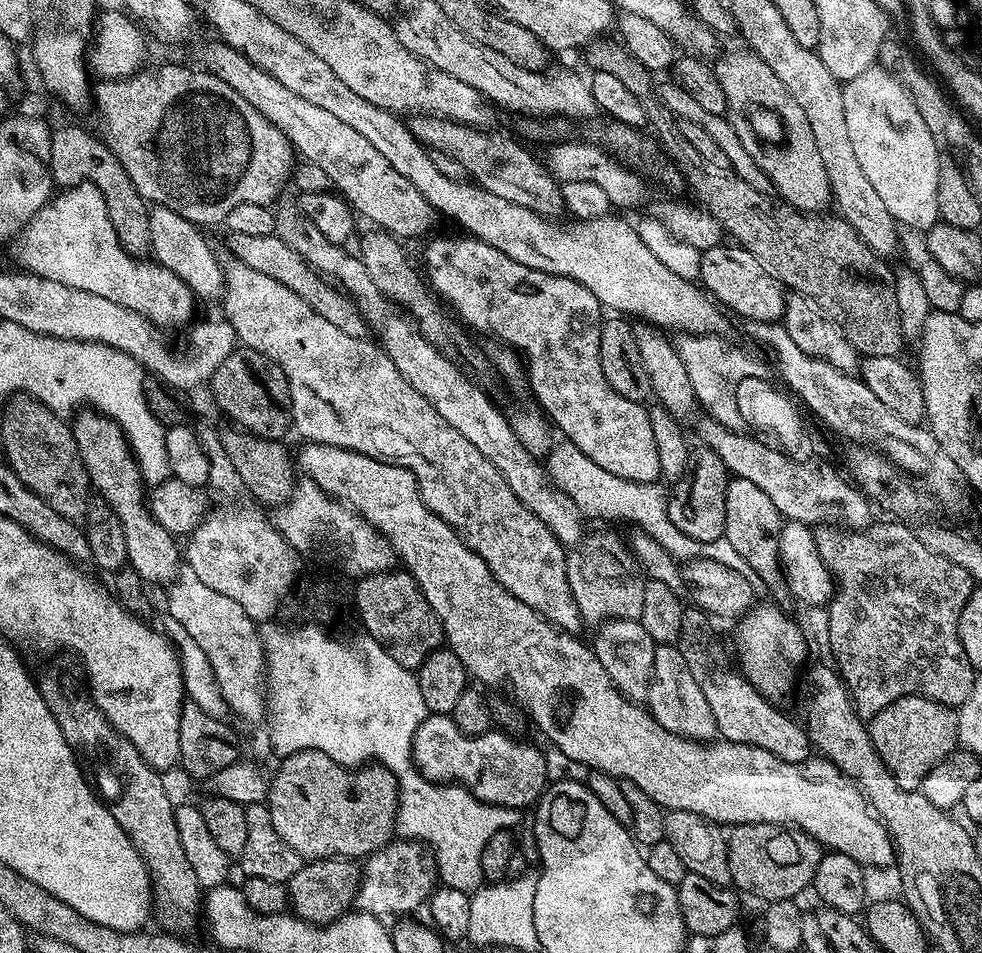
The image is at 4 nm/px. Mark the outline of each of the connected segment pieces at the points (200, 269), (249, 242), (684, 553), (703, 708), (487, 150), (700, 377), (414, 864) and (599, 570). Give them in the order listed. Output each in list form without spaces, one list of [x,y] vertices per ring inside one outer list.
[[[161,204],[149,207],[148,218],[152,243],[150,252],[156,263],[178,274],[178,278],[190,286],[192,295],[201,301],[212,300],[215,296],[217,299],[224,290],[224,265],[221,257],[216,257],[215,250],[208,245],[207,238],[200,233],[203,231]]]
[[[228,232],[226,238],[228,248],[232,251],[229,253],[246,266],[250,266],[250,270],[258,270],[258,274],[264,274],[266,278],[274,278],[274,282],[280,282],[282,286],[286,286],[286,290],[292,290],[294,294],[298,294],[302,302],[309,304],[322,318],[326,318],[326,322],[338,326],[338,330],[342,330],[345,334],[365,335],[366,325],[352,297],[341,292],[335,284],[319,276],[300,255],[290,250],[290,246],[286,246],[286,242],[282,242],[280,236],[261,234],[250,238],[246,234]]]
[[[565,439],[553,443],[552,451],[546,457],[546,471],[548,479],[576,503],[585,519],[624,519],[630,522],[629,525],[654,537],[656,542],[666,549],[676,561],[687,562],[695,560],[699,556],[710,557],[712,561],[721,562],[745,578],[750,585],[753,597],[762,598],[767,595],[765,582],[762,578],[758,578],[758,574],[750,569],[749,563],[728,545],[727,540],[722,538],[714,541],[711,545],[704,545],[677,530],[669,520],[668,492],[666,488],[663,488],[663,486],[665,487],[663,483],[647,484],[646,482],[630,482],[626,478],[618,478],[618,474],[610,474],[610,470],[602,470],[602,466],[598,466],[598,462],[590,462],[590,458],[586,458],[586,454],[582,454],[582,450],[578,450],[578,446],[574,446]]]
[[[662,644],[654,650],[646,707],[658,726],[670,730],[670,734],[697,742],[712,742],[717,739],[714,714],[710,714],[710,702],[706,702],[706,694],[702,694],[702,690],[694,682],[694,674],[690,674],[688,663],[682,658],[680,649],[673,645]]]
[[[413,115],[410,127],[414,138],[433,153],[441,152],[441,157],[458,162],[465,173],[481,188],[498,194],[498,198],[507,198],[518,202],[526,210],[532,210],[545,218],[556,218],[564,212],[564,203],[560,194],[560,184],[519,144],[521,141],[507,140],[504,136],[495,136],[495,131],[483,128],[471,128],[446,118],[437,116]]]
[[[684,334],[675,341],[676,353],[690,374],[690,386],[696,395],[696,403],[705,408],[707,415],[725,428],[740,430],[745,427],[744,420],[735,406],[735,387],[742,378],[763,377],[764,368],[748,353],[735,348],[720,334]]]
[[[396,838],[363,861],[354,904],[359,911],[371,916],[404,918],[415,908],[423,909],[427,905],[437,884],[438,872],[429,849],[419,840]]]
[[[596,532],[593,536],[585,535],[580,543],[567,553],[566,567],[568,569],[568,585],[580,611],[580,619],[585,625],[599,626],[605,620],[639,620],[642,614],[644,589],[641,581],[639,579],[636,581],[637,565],[621,537],[619,540],[612,532]]]

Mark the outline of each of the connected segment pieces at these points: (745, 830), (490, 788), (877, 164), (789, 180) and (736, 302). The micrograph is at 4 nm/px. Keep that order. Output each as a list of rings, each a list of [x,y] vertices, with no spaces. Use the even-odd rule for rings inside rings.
[[[738,824],[727,833],[726,839],[732,884],[741,893],[749,892],[750,895],[764,900],[763,902],[796,900],[799,892],[811,885],[818,870],[818,862],[825,853],[822,845],[810,834],[806,834],[800,828],[790,828],[786,824]]]
[[[429,714],[418,726],[412,739],[412,762],[421,776],[437,782],[455,782],[465,788],[474,798],[487,804],[501,804],[503,808],[523,810],[524,807],[535,805],[540,799],[540,793],[549,783],[548,764],[544,756],[532,744],[524,740],[515,740],[515,735],[507,731],[489,730],[477,736],[467,736],[452,721],[448,714]]]
[[[873,66],[867,68],[858,78],[847,81],[843,85],[844,109],[846,110],[846,127],[850,130],[850,142],[854,145],[854,155],[857,156],[870,186],[882,198],[886,210],[896,219],[897,225],[908,228],[927,230],[940,220],[938,214],[938,178],[942,157],[936,149],[938,140],[932,136],[922,122],[922,114],[918,114],[918,106],[908,97],[908,91],[903,88],[896,77],[887,68]]]
[[[751,50],[743,51],[728,52],[714,64],[722,94],[726,96],[726,115],[734,126],[734,134],[738,134],[738,142],[742,142],[743,149],[746,154],[750,154],[758,170],[766,174],[771,191],[787,207],[809,214],[823,213],[827,209],[824,207],[829,207],[832,191],[826,178],[826,166],[822,166],[818,146],[814,146],[814,133],[810,131],[810,122],[806,122],[806,113],[802,111],[802,106],[798,106],[798,102],[794,102],[794,94],[790,94],[790,90],[786,90],[786,86],[778,82],[774,70],[770,70],[770,66],[762,62],[762,58],[758,58]]]
[[[721,242],[713,248],[703,249],[700,254],[699,283],[713,301],[719,302],[729,313],[737,312],[744,322],[774,323],[784,315],[784,285],[779,284],[770,270],[765,270],[758,263],[758,258],[754,258],[754,254],[745,248]]]

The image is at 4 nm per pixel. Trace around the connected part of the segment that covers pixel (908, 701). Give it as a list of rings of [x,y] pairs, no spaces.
[[[903,696],[890,702],[890,706],[878,710],[867,721],[866,727],[874,750],[888,767],[894,782],[909,790],[919,789],[928,771],[951,756],[957,747],[956,712],[949,705],[921,696]]]

